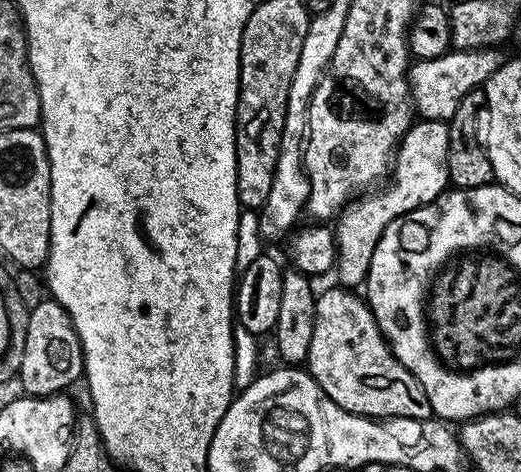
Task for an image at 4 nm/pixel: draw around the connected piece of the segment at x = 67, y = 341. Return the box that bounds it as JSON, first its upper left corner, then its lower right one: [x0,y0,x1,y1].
[18,300,84,396]

